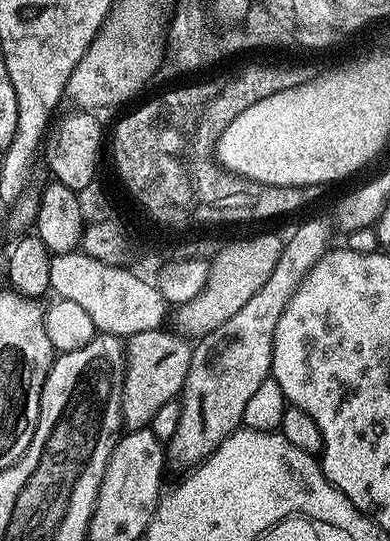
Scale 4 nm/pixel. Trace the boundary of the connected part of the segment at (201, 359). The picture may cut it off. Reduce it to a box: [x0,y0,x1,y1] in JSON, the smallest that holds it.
[168,218,333,466]

